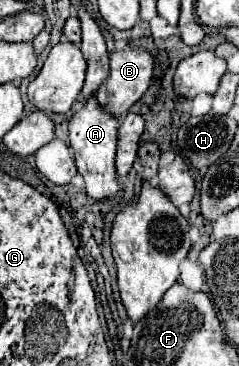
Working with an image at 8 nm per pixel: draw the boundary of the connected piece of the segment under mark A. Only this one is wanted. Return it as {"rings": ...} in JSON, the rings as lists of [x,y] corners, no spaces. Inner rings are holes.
{"rings":[[[91,95],[83,109],[77,111],[69,119],[69,137],[71,137],[71,149],[75,155],[75,163],[79,167],[79,173],[85,179],[85,189],[91,199],[105,199],[109,195],[115,195],[119,191],[117,179],[115,179],[115,149],[117,149],[117,117],[109,111],[103,111],[97,97]]]}

